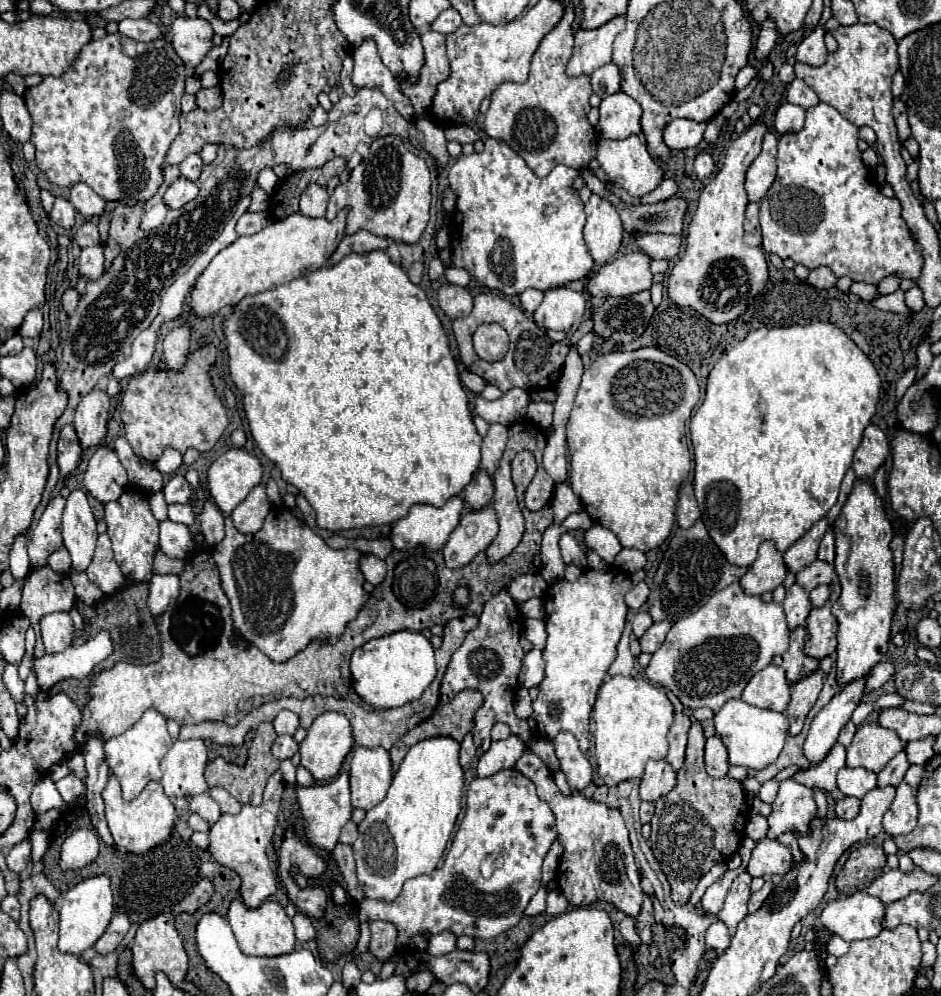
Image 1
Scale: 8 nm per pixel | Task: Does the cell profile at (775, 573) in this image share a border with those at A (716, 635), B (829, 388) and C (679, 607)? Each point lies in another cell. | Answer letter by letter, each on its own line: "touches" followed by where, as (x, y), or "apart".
A: touches (747, 592)
B: touches (761, 544)
C: touches (743, 574)

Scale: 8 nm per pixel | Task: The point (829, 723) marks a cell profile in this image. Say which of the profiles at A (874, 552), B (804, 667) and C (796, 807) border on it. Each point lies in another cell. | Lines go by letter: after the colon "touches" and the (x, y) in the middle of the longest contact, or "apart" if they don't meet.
A: touches (853, 680)
B: apart
C: apart

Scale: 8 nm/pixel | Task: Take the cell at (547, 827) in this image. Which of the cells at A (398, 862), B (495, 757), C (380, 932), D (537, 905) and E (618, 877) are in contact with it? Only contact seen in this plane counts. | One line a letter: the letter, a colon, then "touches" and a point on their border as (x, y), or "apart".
A: touches (429, 872)
B: touches (494, 773)
C: touches (370, 934)
D: touches (531, 898)
E: touches (540, 798)

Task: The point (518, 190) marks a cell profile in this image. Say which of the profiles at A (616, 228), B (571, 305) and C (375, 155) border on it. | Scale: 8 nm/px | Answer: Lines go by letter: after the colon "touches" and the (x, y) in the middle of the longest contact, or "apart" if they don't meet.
A: touches (584, 237)
B: touches (555, 287)
C: apart

